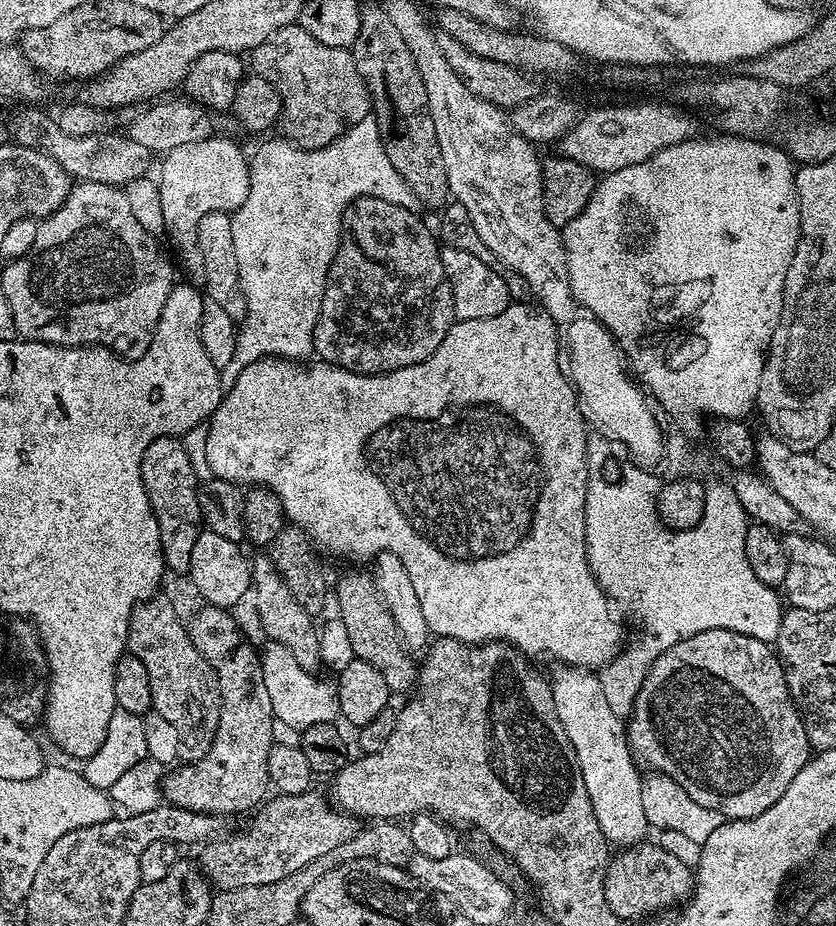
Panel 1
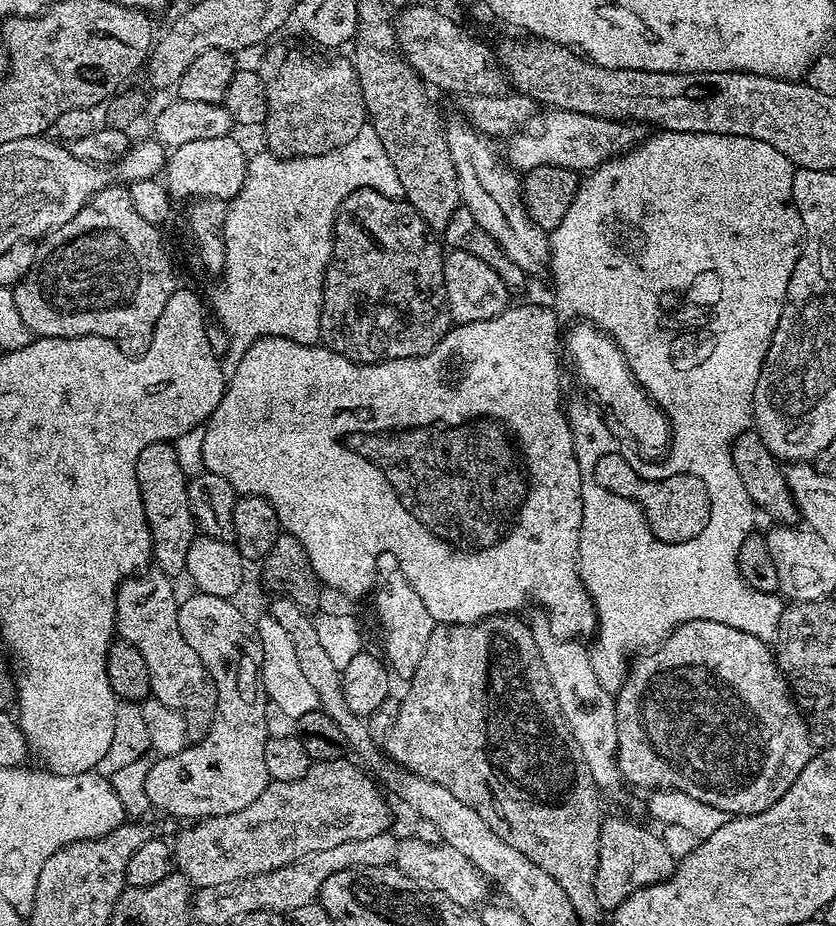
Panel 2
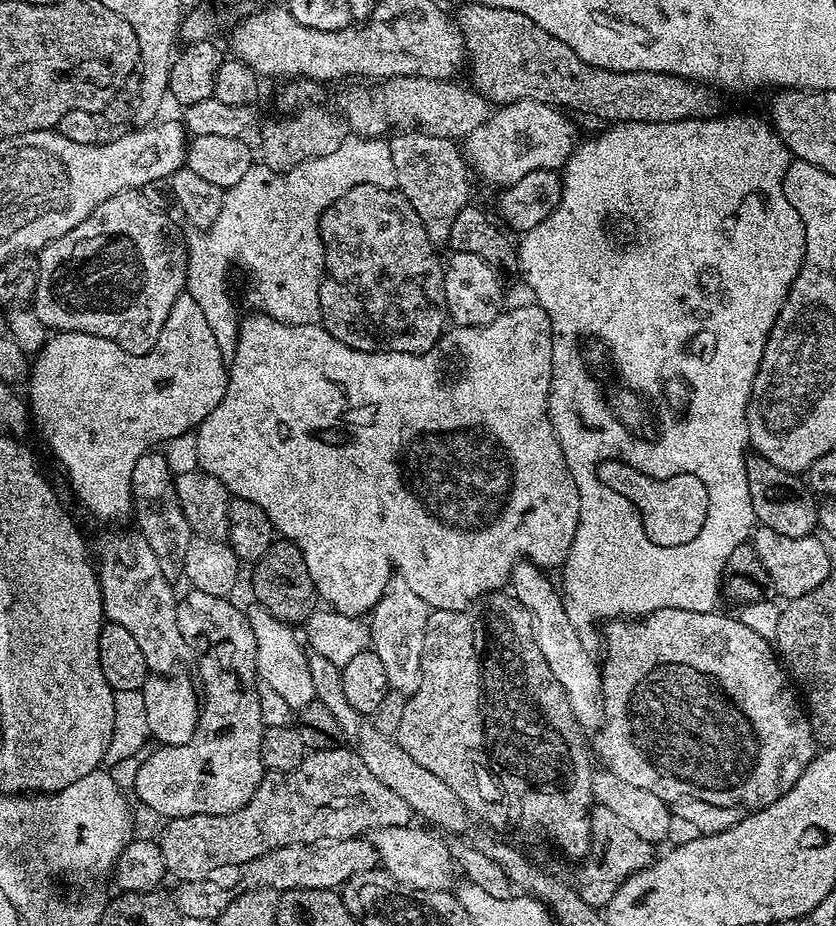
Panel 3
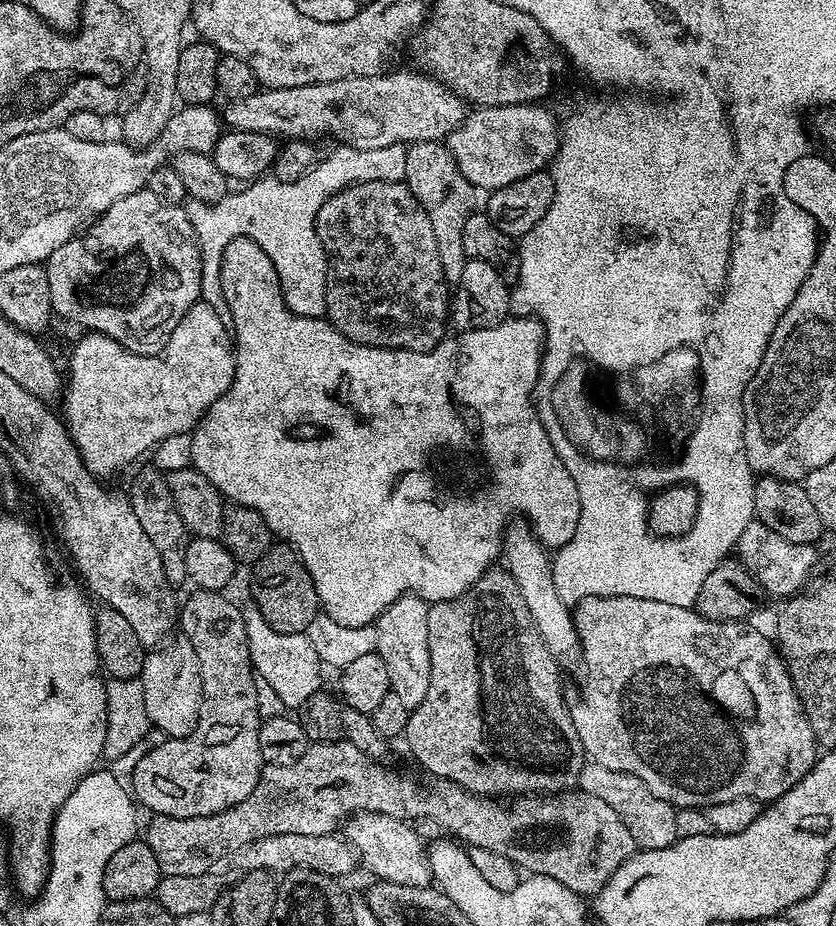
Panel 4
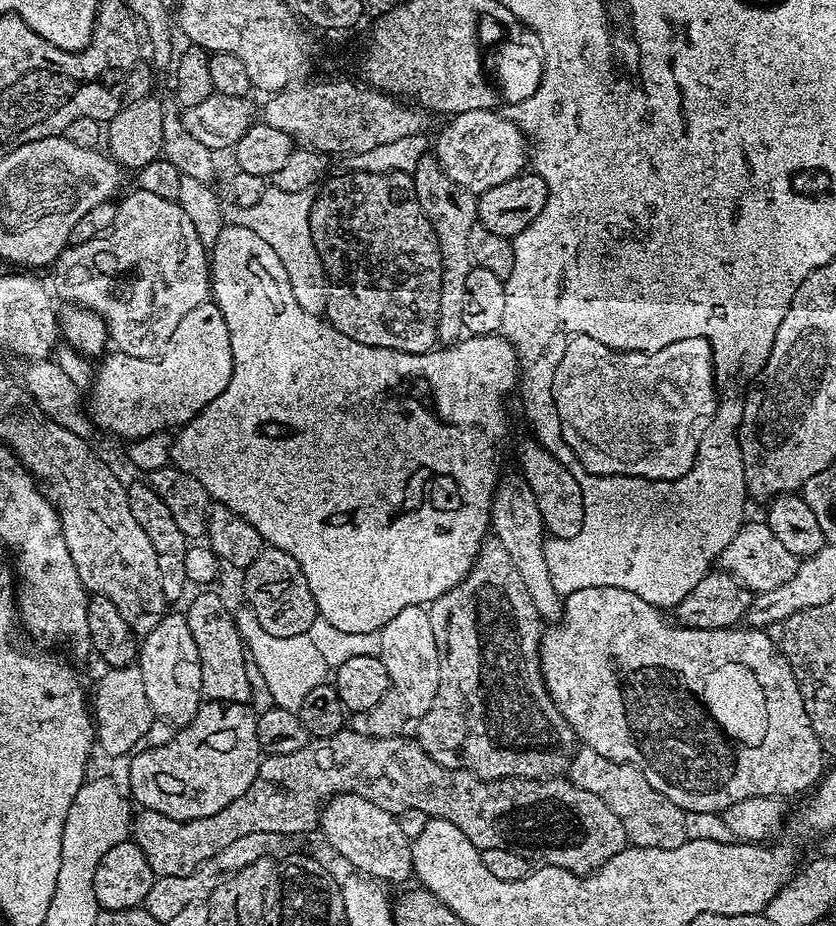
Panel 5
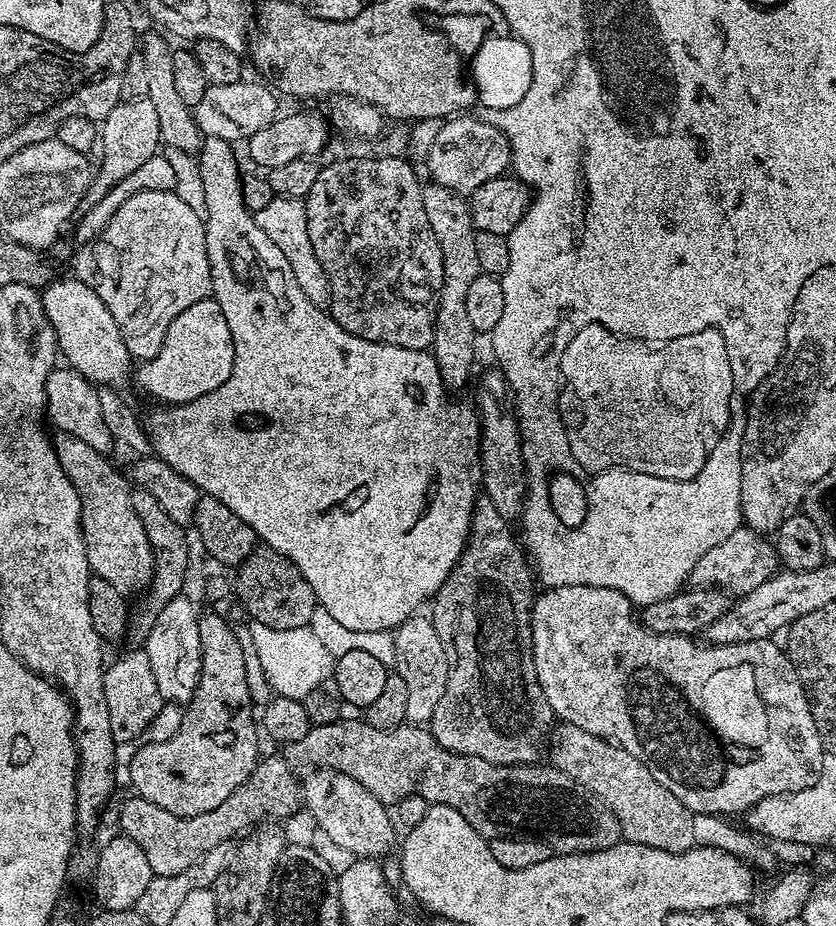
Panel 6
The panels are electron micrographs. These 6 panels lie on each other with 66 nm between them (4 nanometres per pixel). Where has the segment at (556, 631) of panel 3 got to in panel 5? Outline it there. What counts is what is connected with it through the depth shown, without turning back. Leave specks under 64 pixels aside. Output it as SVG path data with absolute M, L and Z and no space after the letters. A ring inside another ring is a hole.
M514 472L508 478L508 482L504 481L497 487L492 497L491 504L491 529L495 539L502 542L502 546L506 546L510 558L514 561L514 566L518 566L518 574L522 574L522 582L526 582L526 590L530 590L530 598L534 601L534 606L538 610L538 614L548 622L555 621L562 612L562 597L558 590L554 590L554 582L550 582L550 569L546 566L546 554L543 551L543 543L546 536L544 527L544 516L537 508L536 495L530 490L528 480L525 479L523 473Z

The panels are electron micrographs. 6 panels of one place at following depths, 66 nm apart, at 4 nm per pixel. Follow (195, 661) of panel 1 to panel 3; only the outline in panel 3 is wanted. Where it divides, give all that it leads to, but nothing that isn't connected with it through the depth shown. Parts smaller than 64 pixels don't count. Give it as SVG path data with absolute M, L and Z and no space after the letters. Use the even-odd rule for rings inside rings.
M139 531L124 532L104 544L104 557L98 560L100 589L104 614L111 623L123 626L146 654L149 673L170 676L177 671L180 659L186 656L184 639L178 630L176 606L178 595L168 581L165 565L150 550L150 542Z

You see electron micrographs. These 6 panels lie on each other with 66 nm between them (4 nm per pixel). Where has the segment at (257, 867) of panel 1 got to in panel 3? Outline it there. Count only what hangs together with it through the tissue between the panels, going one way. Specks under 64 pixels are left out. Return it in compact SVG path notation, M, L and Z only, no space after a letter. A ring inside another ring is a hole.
M345 746L334 750L309 751L304 761L293 772L265 771L258 790L242 806L230 814L194 814L178 816L167 821L168 824L158 835L162 850L164 871L169 877L177 876L177 881L206 880L219 868L228 868L231 864L251 865L267 852L285 848L291 844L318 844L330 840L354 840L365 834L375 834L390 826L409 826L413 823L414 813L390 786L384 786L370 774L362 758Z

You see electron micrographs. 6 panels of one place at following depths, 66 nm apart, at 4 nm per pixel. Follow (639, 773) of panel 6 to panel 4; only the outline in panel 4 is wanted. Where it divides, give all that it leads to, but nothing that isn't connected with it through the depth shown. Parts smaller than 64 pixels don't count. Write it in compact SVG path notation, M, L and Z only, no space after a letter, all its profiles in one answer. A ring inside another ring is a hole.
M588 762L585 763L580 775L578 788L579 791L594 794L594 798L606 802L606 806L610 806L610 810L614 810L614 814L618 814L618 818L626 822L626 830L630 830L634 842L641 849L669 848L676 843L678 839L678 827L675 822L677 809L662 798L658 798L658 794L650 791L634 774L606 770L606 766Z

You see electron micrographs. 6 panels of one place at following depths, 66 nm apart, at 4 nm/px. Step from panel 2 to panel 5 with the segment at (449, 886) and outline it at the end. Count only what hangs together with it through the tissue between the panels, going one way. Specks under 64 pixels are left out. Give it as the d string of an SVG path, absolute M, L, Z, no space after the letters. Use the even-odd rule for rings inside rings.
M338 792L323 801L318 812L318 828L324 831L329 846L361 873L380 882L404 880L413 875L412 846L410 839L402 834L397 817L358 794Z

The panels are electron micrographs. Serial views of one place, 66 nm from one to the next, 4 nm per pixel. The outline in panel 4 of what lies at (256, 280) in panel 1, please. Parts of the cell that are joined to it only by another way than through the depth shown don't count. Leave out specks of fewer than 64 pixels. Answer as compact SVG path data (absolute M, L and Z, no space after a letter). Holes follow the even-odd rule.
M402 144L394 146L382 146L378 150L358 150L357 148L333 147L333 152L321 158L316 165L302 178L294 182L282 182L275 176L268 174L263 178L253 179L245 183L241 192L229 191L227 195L216 203L204 203L200 200L189 199L186 204L188 221L192 227L192 234L200 245L200 300L209 304L222 318L222 322L231 325L232 315L228 313L228 307L222 303L220 295L220 256L226 250L230 242L234 242L239 236L254 241L260 249L270 258L274 270L280 279L280 289L284 295L284 302L288 309L296 316L319 316L326 313L326 278L328 277L328 261L324 255L322 242L318 242L316 233L316 219L318 210L322 210L322 202L334 194L338 194L343 188L352 184L359 184L361 180L373 180L374 182L390 182L391 180L403 181L406 174L407 147Z

